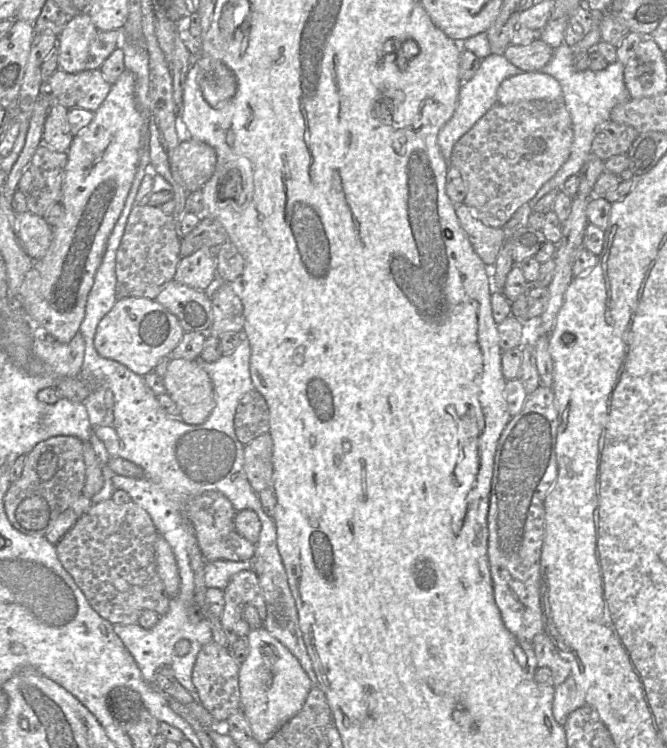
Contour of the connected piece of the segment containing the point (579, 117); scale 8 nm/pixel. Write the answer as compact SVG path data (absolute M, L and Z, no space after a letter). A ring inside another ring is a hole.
M563 42L553 50L552 58L539 71L555 78L561 86L563 102L570 114L573 129L573 141L569 158L558 172L539 189L536 195L527 204L520 207L505 226L502 227L507 232L513 231L524 223L527 223L528 216L544 195L555 189L560 190L570 176L578 175L591 153L592 141L598 129L610 120L611 110L616 105L625 103L631 98L624 83L624 65L618 60L614 63L609 63L601 71L593 72L589 69L584 71L576 70L573 66L573 58L574 54L570 46Z

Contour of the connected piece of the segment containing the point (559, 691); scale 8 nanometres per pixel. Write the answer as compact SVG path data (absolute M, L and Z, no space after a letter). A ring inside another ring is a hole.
M569 676L563 683L555 687L553 716L562 727L573 711L585 705L584 694L578 688L573 677Z

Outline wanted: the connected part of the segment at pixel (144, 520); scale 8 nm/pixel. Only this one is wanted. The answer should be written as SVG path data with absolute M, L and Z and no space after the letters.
M108 499L96 504L92 504L89 510L77 520L77 522L69 530L69 532L55 546L59 561L61 562L64 569L73 578L76 585L83 592L91 607L102 618L109 621L111 624L130 625L137 623L140 613L145 609L152 610L159 616L166 614L169 610L170 598L166 594L164 585L159 578L156 569L155 541L158 536L159 533L155 528L155 525L153 524L150 515L142 507L132 501L129 501L125 504L117 504L113 500Z

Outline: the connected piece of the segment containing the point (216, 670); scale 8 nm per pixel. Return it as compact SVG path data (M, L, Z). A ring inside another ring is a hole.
M215 641L202 646L192 671L192 683L196 688L196 699L220 723L241 710L239 691L239 665L234 660L230 648L223 647Z

